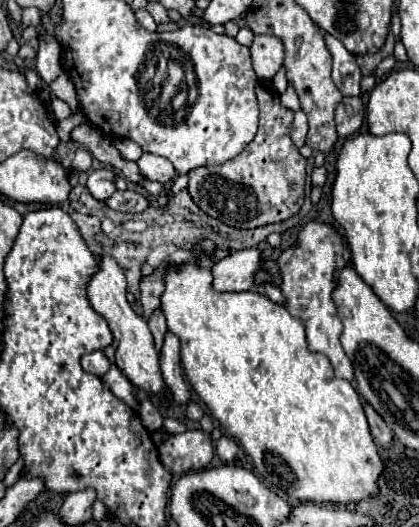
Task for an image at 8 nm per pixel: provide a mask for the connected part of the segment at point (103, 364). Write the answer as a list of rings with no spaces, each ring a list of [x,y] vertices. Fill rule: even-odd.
[[[92,351],[82,357],[82,369],[92,375],[102,377],[110,369],[110,361],[106,359],[106,355],[102,351]]]

